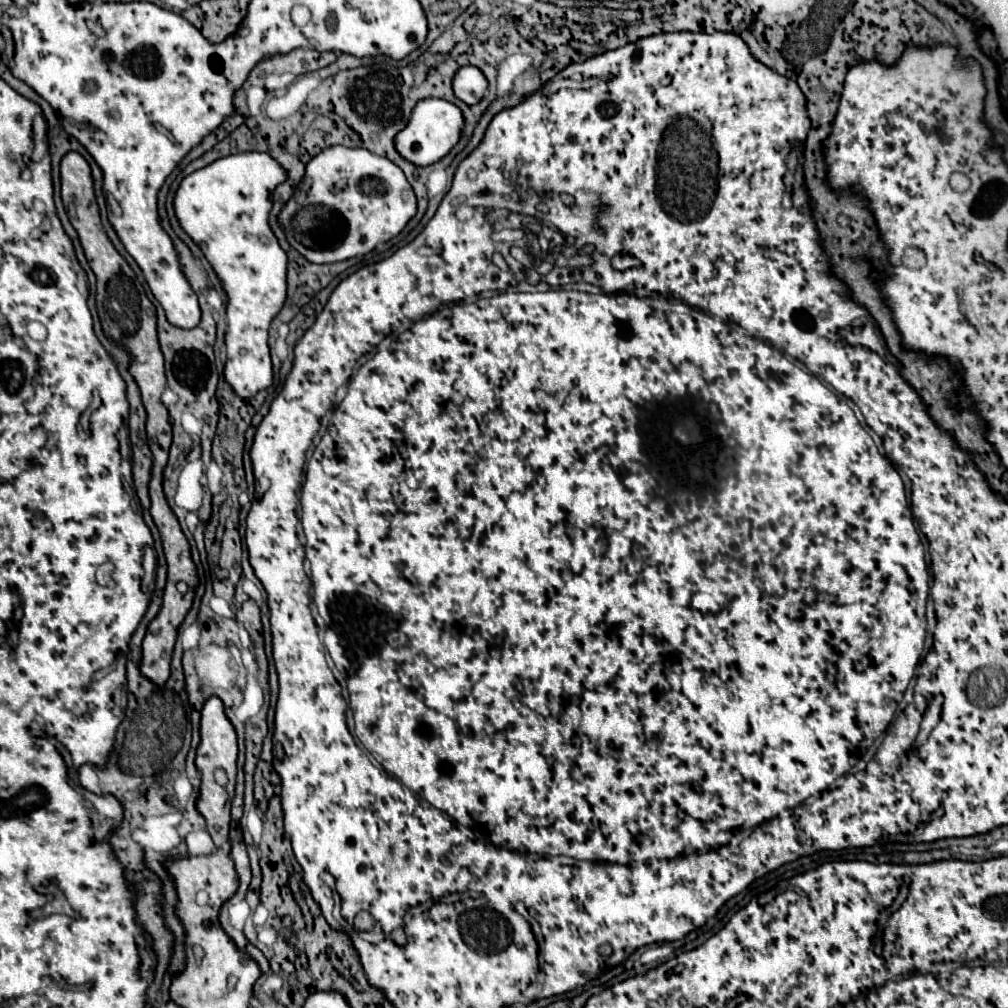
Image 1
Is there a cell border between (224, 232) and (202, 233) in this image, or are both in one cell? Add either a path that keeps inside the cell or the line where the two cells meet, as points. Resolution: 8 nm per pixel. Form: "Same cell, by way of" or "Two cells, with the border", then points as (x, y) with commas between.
Same cell, by way of (209, 228)

